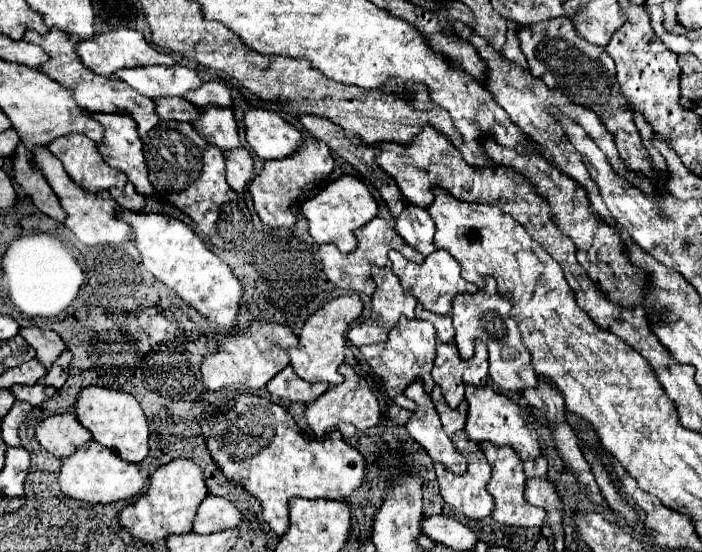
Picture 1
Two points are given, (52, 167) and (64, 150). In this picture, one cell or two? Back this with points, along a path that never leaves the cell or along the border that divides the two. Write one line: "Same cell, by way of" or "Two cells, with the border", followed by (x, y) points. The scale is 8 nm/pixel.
Two cells, with the border (47, 147), (62, 162), (68, 176), (77, 185), (80, 185), (80, 188), (91, 193), (109, 190)

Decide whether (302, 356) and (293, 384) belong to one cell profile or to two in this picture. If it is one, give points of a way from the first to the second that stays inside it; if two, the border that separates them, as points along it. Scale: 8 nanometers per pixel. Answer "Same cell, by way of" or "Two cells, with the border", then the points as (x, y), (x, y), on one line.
Two cells, with the border (291, 365), (294, 372), (302, 380), (307, 380), (311, 383), (326, 383), (329, 384), (329, 387)

